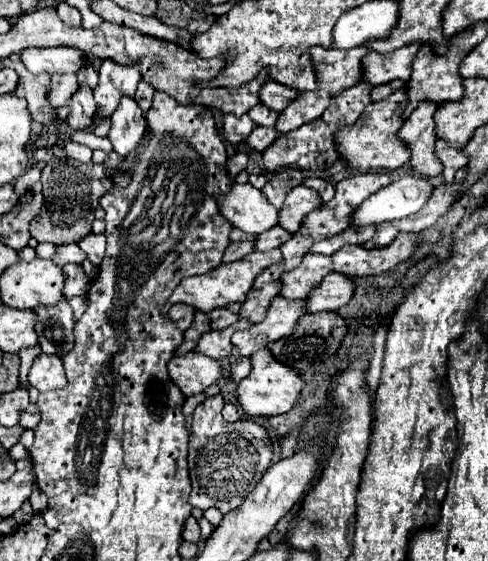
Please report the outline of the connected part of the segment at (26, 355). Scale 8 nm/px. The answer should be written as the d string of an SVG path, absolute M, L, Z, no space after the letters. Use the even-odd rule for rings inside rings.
M22 349L18 355L20 355L20 359L22 359L22 365L20 365L20 381L22 381L22 385L28 389L30 387L30 383L28 383L28 369L32 367L32 361L34 361L34 357L36 355L40 355L42 353L42 349Z

